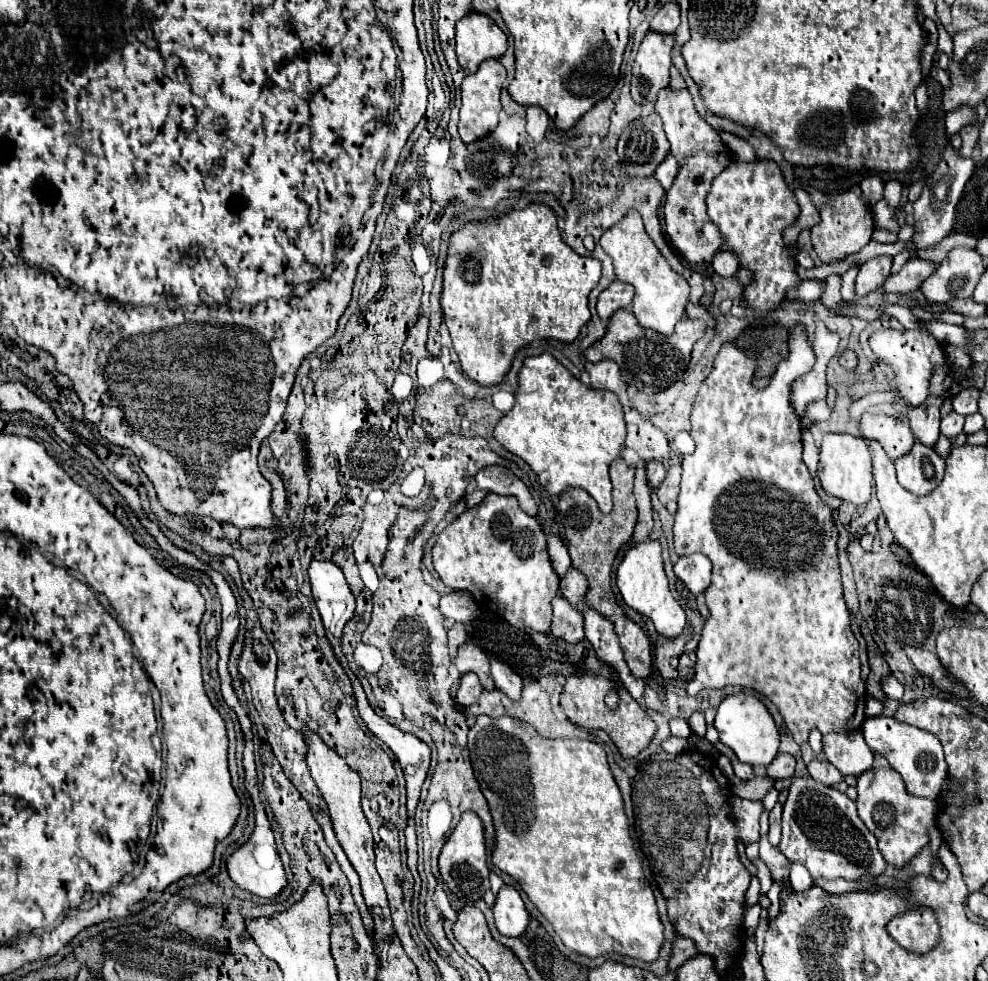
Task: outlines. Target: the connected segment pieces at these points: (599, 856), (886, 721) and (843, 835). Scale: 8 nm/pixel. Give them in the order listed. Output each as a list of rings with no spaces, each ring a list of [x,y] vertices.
[[[482,717],[476,719],[468,733],[468,749],[470,749],[470,759],[474,767],[474,777],[480,781],[480,789],[484,797],[488,799],[490,813],[494,819],[494,849],[492,849],[492,863],[514,877],[522,891],[530,897],[534,907],[552,923],[554,931],[560,935],[562,943],[580,955],[586,957],[596,957],[604,953],[618,953],[618,955],[628,955],[634,959],[640,959],[644,963],[650,963],[658,957],[658,951],[664,943],[664,929],[656,911],[656,901],[652,895],[652,887],[644,881],[644,871],[642,871],[642,861],[640,855],[634,849],[634,841],[630,837],[630,825],[628,817],[624,813],[624,801],[620,795],[620,789],[612,777],[612,771],[606,761],[606,753],[598,743],[592,741],[582,741],[582,739],[544,739],[540,737],[532,727],[520,725],[512,717],[500,717],[496,721],[482,721]]]
[[[868,717],[862,725],[862,731],[868,747],[880,753],[882,757],[886,757],[890,767],[900,773],[908,793],[928,799],[938,797],[938,791],[946,777],[946,763],[944,763],[942,745],[940,741],[936,741],[936,737],[932,737],[932,733],[912,727],[908,723],[900,723],[892,717]]]
[[[794,777],[792,785],[788,789],[788,799],[782,809],[782,841],[780,841],[780,851],[786,855],[790,861],[800,861],[806,865],[812,877],[826,877],[826,879],[836,879],[844,877],[848,881],[858,881],[864,883],[868,877],[876,877],[884,871],[886,861],[876,845],[876,837],[868,831],[868,827],[860,821],[856,813],[856,803],[846,797],[846,793],[828,787],[824,783],[814,781],[812,777]]]

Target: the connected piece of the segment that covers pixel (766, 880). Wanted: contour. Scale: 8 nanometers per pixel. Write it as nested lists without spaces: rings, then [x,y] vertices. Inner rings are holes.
[[[758,857],[758,859],[754,859],[752,863],[754,863],[754,865],[756,865],[756,869],[758,869],[758,879],[760,879],[760,885],[762,885],[762,895],[766,895],[766,893],[768,893],[768,889],[770,889],[770,885],[772,885],[770,871],[768,871],[768,867],[762,863],[762,859],[760,859],[760,857]]]

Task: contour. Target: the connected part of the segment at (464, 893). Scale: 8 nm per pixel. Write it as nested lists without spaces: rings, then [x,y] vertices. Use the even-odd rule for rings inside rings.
[[[472,811],[462,813],[458,825],[450,833],[448,841],[444,843],[444,847],[438,855],[438,867],[440,867],[442,879],[448,883],[450,891],[458,897],[464,897],[468,901],[478,901],[490,889],[490,881],[488,881],[490,871],[488,871],[488,863],[486,863],[484,829],[482,829],[482,821],[476,817],[476,813],[472,813]]]

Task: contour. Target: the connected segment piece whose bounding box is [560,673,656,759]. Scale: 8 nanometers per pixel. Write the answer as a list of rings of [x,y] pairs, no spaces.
[[[580,673],[580,675],[570,675],[566,679],[564,691],[560,695],[560,707],[564,709],[566,717],[576,723],[578,727],[584,729],[602,729],[608,733],[608,737],[612,739],[612,743],[618,747],[618,753],[624,759],[636,757],[640,751],[644,751],[648,747],[648,743],[652,741],[654,733],[656,733],[656,723],[648,717],[648,713],[630,697],[630,693],[620,687],[620,709],[618,711],[610,711],[604,703],[606,693],[614,689],[614,683],[606,677],[600,675],[590,675],[590,673]]]

